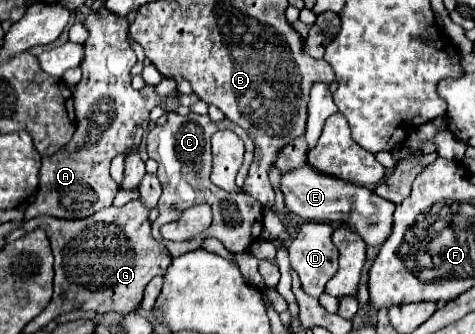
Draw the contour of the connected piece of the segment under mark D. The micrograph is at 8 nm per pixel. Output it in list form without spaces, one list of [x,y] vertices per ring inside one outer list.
[[[308,222],[308,224],[300,226],[298,236],[288,246],[290,264],[298,272],[304,292],[310,294],[310,296],[314,296],[314,298],[318,298],[320,294],[324,294],[326,282],[338,270],[338,248],[332,244],[330,236],[332,236],[332,226],[330,224],[312,224],[312,222]]]

